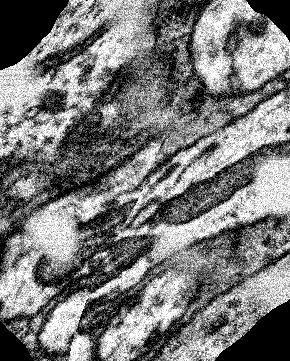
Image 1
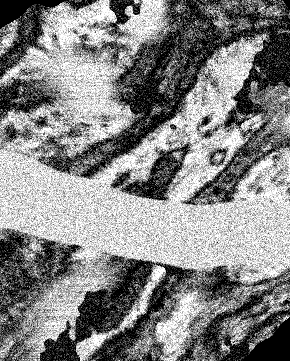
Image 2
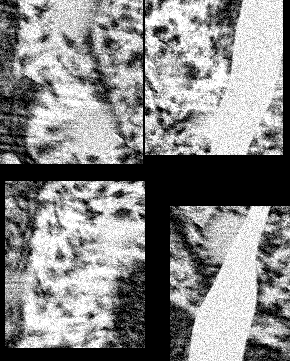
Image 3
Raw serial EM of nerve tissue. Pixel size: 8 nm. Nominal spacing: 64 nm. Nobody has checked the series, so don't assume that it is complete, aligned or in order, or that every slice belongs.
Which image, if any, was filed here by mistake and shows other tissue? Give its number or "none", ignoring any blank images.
3

